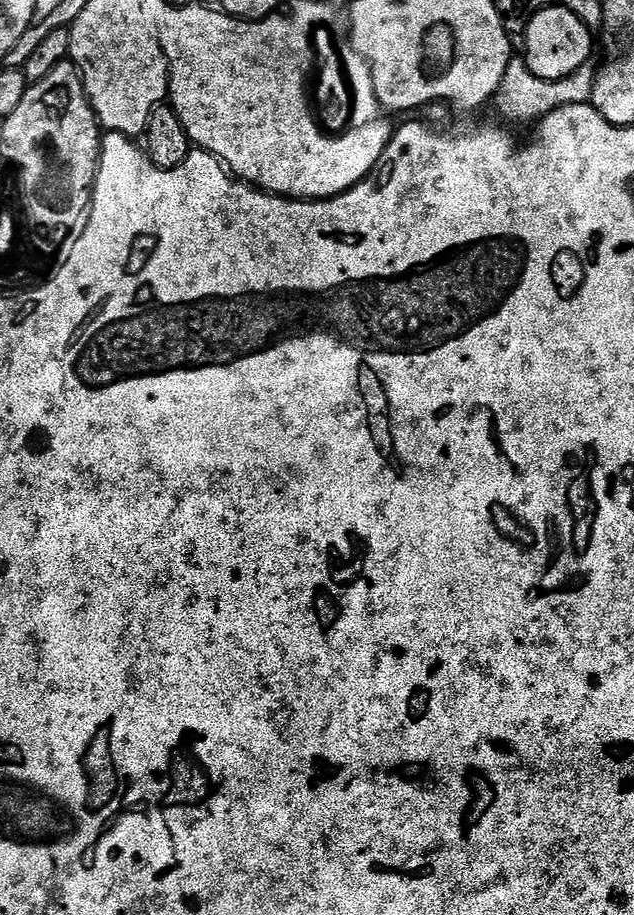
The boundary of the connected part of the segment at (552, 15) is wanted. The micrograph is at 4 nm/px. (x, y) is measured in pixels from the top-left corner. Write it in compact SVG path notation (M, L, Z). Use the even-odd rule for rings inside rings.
M554 2L550 7L538 11L525 23L524 28L526 28L524 63L535 77L544 81L560 81L576 73L593 59L591 56L594 38L591 25L585 23L563 3Z

